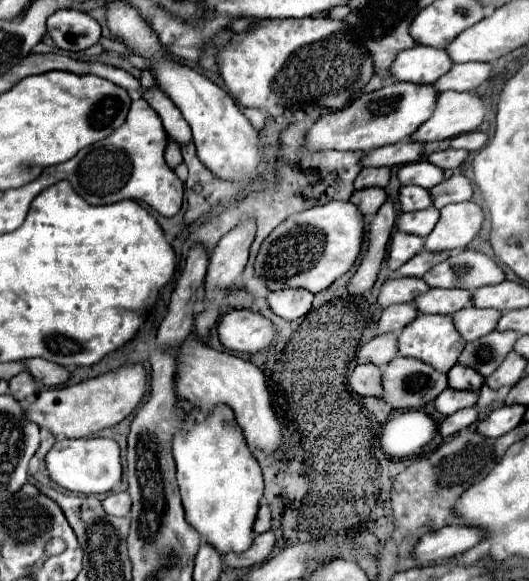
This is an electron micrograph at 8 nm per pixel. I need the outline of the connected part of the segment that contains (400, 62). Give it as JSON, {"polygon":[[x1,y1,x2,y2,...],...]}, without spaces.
{"polygon":[[416,45,412,49,400,51,392,75,400,81,410,83,434,83,434,79,440,79,446,71,452,67,452,59,446,53,446,49,430,47,430,45]]}

